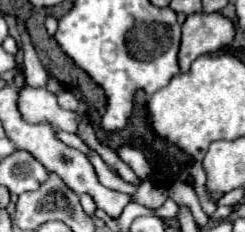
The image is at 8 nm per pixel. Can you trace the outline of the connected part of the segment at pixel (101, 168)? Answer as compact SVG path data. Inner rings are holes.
M93 148L89 150L87 158L89 158L89 162L93 164L93 168L95 168L95 172L97 172L97 176L99 176L99 182L101 182L101 184L105 184L107 188L113 188L113 190L125 192L125 194L135 194L137 186L127 184L119 174L115 174L113 170L109 170L109 166L103 162L103 158L101 158Z

